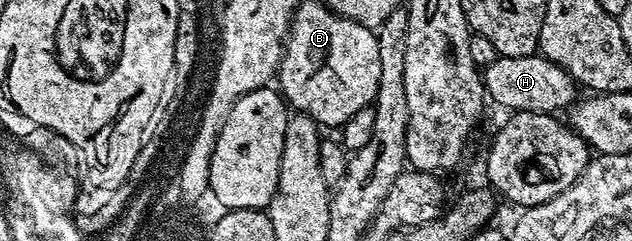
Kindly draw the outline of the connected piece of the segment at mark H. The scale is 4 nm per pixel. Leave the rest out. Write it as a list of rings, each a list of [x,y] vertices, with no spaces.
[[[497,55],[494,63],[483,66],[482,76],[487,100],[491,104],[493,101],[494,104],[501,105],[502,108],[508,109],[507,111],[512,113],[551,113],[556,115],[561,112],[559,109],[571,110],[578,100],[576,80],[566,71],[562,71],[560,67],[539,55],[531,57],[501,57]]]

